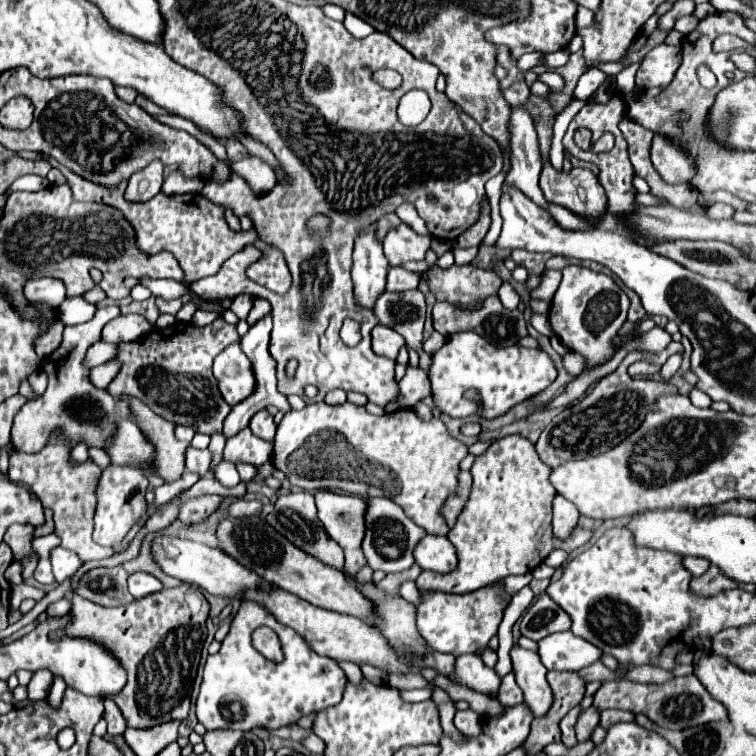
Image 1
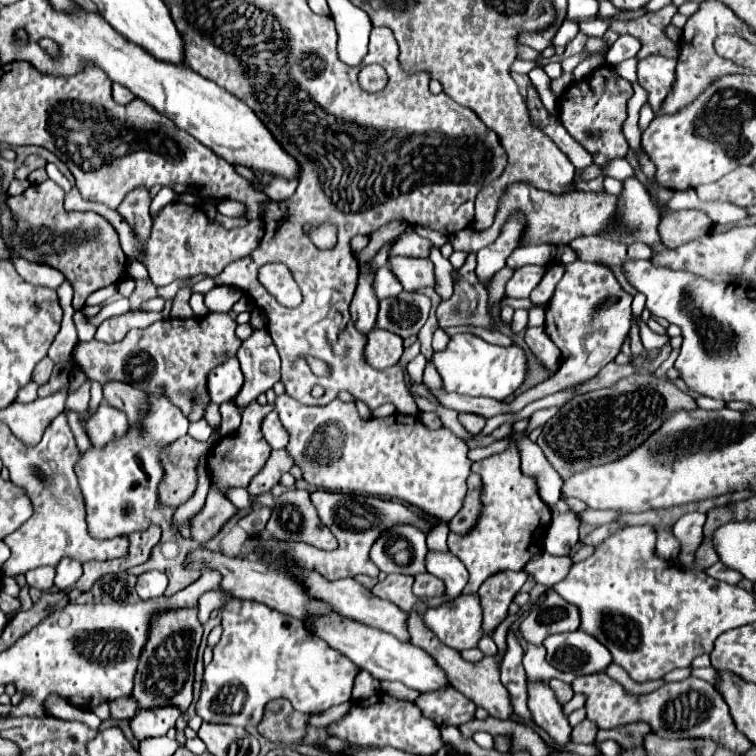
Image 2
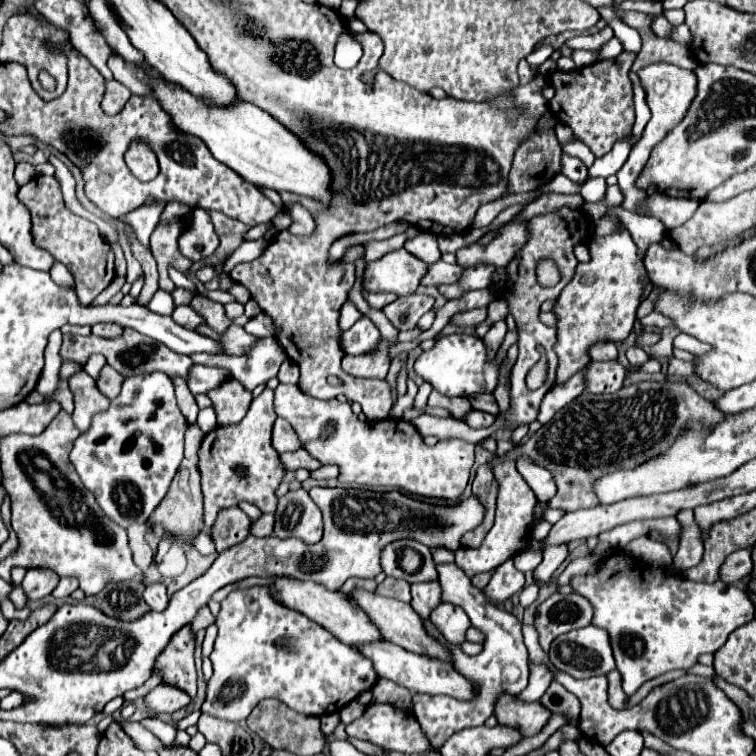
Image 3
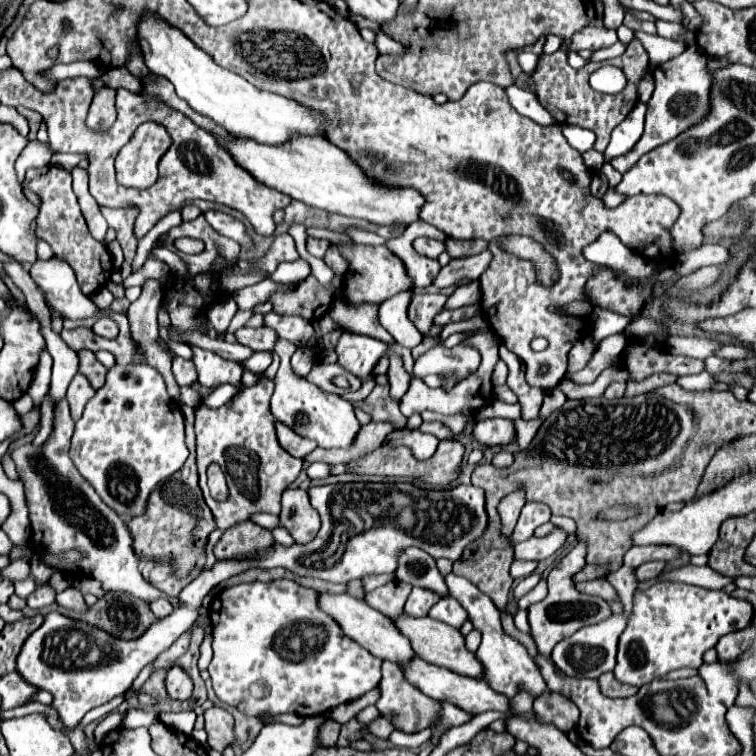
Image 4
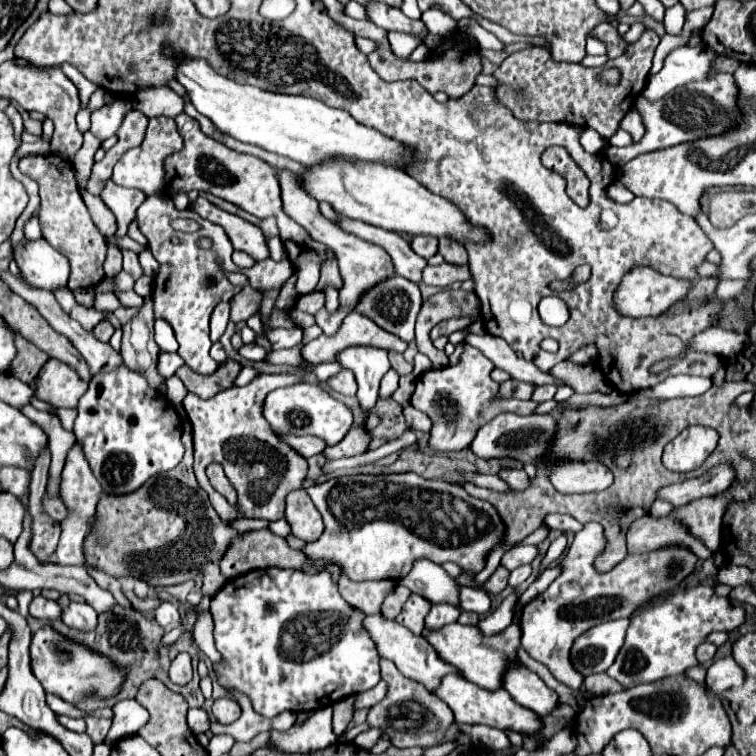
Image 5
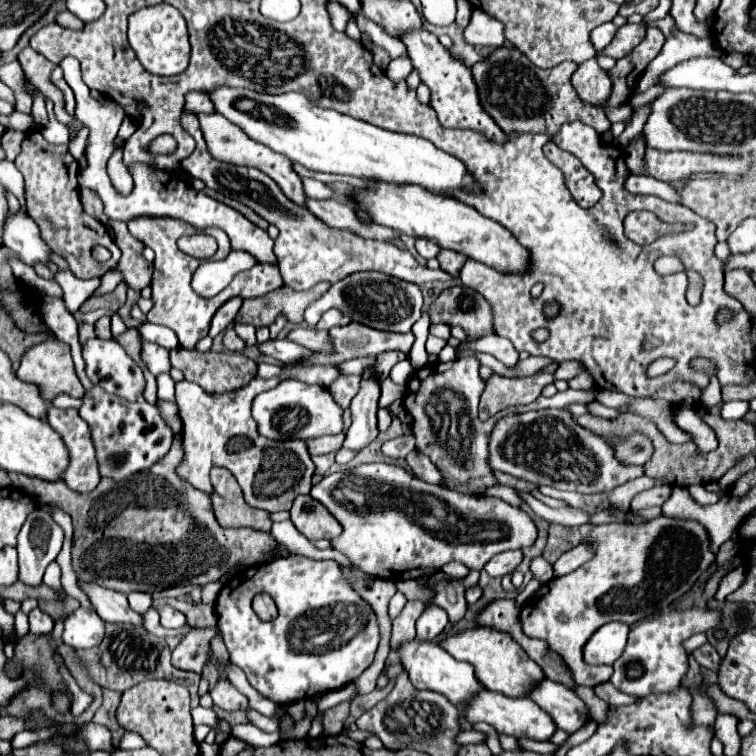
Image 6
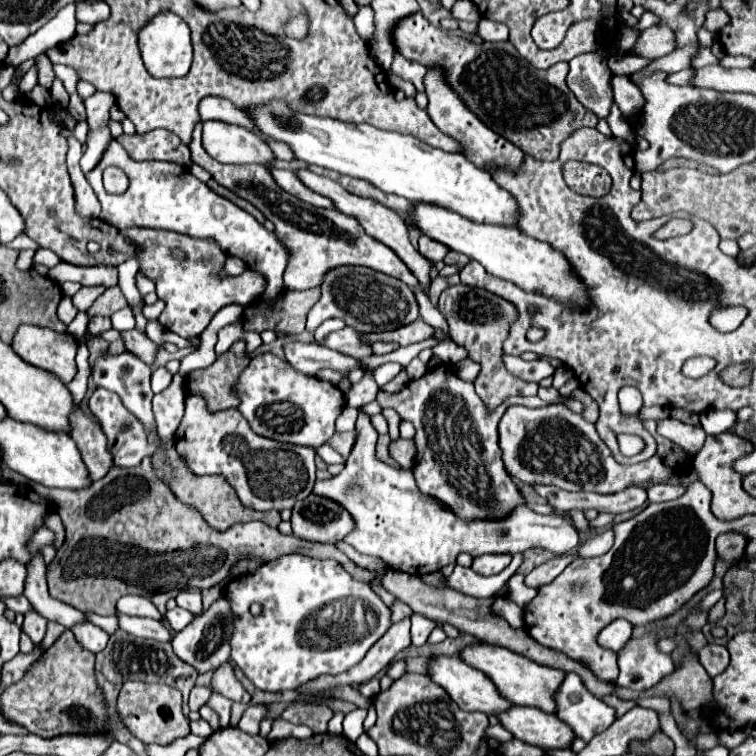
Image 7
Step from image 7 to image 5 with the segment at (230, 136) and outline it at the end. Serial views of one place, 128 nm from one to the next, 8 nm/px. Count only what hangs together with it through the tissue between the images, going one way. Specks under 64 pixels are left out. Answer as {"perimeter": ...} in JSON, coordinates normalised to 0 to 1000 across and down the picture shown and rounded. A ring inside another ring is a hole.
{"perimeter":[[[368,225],[368,241],[373,246],[373,267],[376,267],[376,280],[392,291],[397,299],[405,302],[405,307],[431,323],[434,328],[439,328],[444,333],[444,344],[450,349],[450,362],[452,362],[452,381],[450,381],[450,410],[442,413],[442,415],[434,415],[431,407],[426,407],[421,415],[418,415],[418,429],[429,437],[429,442],[442,442],[447,434],[450,434],[450,426],[455,423],[455,418],[471,405],[471,397],[476,394],[476,386],[481,386],[481,381],[489,381],[492,376],[500,376],[503,370],[513,368],[513,365],[521,365],[521,354],[519,354],[519,344],[516,339],[508,333],[508,328],[497,325],[497,323],[489,323],[489,320],[481,320],[455,304],[450,304],[442,294],[437,294],[434,288],[429,288],[421,278],[421,267],[407,257],[402,254],[402,246],[397,243],[397,230],[392,228],[384,228],[384,225]]]}

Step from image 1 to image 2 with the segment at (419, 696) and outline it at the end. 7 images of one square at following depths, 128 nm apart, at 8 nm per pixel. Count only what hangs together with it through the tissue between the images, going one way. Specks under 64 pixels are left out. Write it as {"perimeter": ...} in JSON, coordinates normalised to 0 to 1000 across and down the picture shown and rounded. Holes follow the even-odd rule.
{"perimeter":[[[505,902],[505,915],[521,921],[521,923],[532,923],[532,926],[550,926],[553,915],[545,915],[540,907],[529,905],[529,902]]]}

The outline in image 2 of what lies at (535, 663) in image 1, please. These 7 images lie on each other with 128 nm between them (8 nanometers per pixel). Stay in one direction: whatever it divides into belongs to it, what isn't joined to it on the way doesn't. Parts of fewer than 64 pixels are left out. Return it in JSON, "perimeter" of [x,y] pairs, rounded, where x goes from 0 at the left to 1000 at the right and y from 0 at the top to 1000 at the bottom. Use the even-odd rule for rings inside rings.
{"perimeter":[[[698,905],[698,937],[706,955],[738,984],[754,984],[754,958],[743,944],[743,934],[730,921],[725,905]]]}

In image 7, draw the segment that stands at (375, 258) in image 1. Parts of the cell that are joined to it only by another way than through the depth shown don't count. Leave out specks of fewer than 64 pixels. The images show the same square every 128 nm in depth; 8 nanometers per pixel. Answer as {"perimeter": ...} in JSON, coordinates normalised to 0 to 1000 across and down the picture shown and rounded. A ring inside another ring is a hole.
{"perimeter":[[[479,545],[474,550],[471,569],[476,571],[476,577],[471,579],[471,587],[466,593],[463,606],[458,608],[455,622],[447,630],[439,630],[434,635],[418,635],[413,651],[423,653],[423,656],[434,656],[434,659],[444,661],[447,667],[455,667],[455,672],[460,672],[460,677],[466,677],[466,685],[471,688],[471,701],[466,701],[458,709],[458,717],[466,720],[476,733],[500,735],[508,743],[513,743],[516,751],[521,751],[521,754],[558,762],[558,759],[569,759],[569,757],[577,757],[577,754],[598,746],[608,730],[619,730],[622,735],[685,733],[685,730],[693,730],[696,725],[714,722],[714,725],[722,725],[725,730],[733,730],[733,733],[749,733],[767,720],[765,701],[759,698],[759,693],[751,685],[743,685],[735,680],[717,683],[717,680],[709,680],[706,675],[701,675],[698,669],[690,669],[688,675],[683,675],[683,680],[672,683],[672,688],[661,688],[661,690],[653,690],[653,688],[616,690],[616,688],[598,683],[598,677],[593,677],[593,672],[587,672],[587,667],[582,667],[579,661],[571,661],[571,656],[561,656],[550,646],[550,638],[548,638],[548,630],[542,622],[519,619],[519,616],[513,616],[497,606],[500,574],[492,566],[489,553]]]}

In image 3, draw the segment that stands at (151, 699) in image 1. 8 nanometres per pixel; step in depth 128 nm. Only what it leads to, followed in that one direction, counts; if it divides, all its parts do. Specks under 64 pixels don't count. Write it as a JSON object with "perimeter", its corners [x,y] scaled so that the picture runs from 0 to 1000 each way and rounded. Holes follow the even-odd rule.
{"perimeter":[[[243,828],[209,868],[206,884],[217,886],[217,902],[233,905],[238,913],[259,921],[259,884],[257,884],[257,841],[251,828]]]}

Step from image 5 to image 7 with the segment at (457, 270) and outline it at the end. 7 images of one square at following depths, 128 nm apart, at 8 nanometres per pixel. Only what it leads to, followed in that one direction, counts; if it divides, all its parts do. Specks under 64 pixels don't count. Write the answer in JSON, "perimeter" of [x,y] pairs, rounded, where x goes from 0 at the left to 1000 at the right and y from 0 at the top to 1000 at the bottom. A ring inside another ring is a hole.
{"perimeter":[[[259,164],[254,175],[251,201],[254,214],[272,222],[280,235],[307,251],[310,257],[320,259],[323,265],[333,267],[354,291],[360,291],[364,307],[370,310],[378,328],[386,333],[381,344],[381,354],[376,360],[376,381],[378,384],[405,384],[423,376],[429,360],[434,354],[450,352],[450,349],[468,349],[468,352],[487,352],[492,357],[500,357],[505,362],[513,362],[519,368],[532,370],[542,381],[550,378],[550,365],[540,360],[537,349],[508,323],[495,317],[476,302],[474,291],[466,291],[466,286],[452,283],[444,275],[418,275],[410,270],[402,270],[399,265],[392,265],[381,254],[376,254],[357,233],[357,228],[344,217],[291,217],[280,206],[275,206],[265,190],[265,169],[267,164]]]}

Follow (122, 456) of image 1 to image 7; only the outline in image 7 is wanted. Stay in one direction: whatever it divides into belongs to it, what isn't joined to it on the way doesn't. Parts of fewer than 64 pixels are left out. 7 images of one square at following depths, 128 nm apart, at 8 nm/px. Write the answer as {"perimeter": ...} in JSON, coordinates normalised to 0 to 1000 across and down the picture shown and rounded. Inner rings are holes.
{"perimeter":[[[29,429],[19,442],[16,460],[29,476],[71,492],[85,508],[90,508],[101,495],[98,474],[103,452],[90,439],[79,442],[66,434]]]}

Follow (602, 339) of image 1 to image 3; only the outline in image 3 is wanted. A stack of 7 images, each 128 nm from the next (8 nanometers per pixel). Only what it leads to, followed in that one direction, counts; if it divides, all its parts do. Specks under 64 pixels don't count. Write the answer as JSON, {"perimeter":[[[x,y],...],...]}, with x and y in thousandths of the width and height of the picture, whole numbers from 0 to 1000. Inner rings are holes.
{"perimeter":[[[817,299],[807,312],[786,315],[778,328],[783,344],[765,349],[757,373],[741,389],[733,410],[738,418],[735,468],[741,474],[735,508],[749,505],[757,495],[780,479],[775,463],[783,452],[796,447],[817,452],[833,442],[857,370],[849,339],[844,336],[844,325],[839,323],[833,307],[823,299]],[[646,519],[632,521],[632,524],[624,524],[624,526],[622,526],[622,534],[624,534],[627,542],[643,542],[643,545],[659,548],[659,534],[656,534],[653,524],[646,521]]]}

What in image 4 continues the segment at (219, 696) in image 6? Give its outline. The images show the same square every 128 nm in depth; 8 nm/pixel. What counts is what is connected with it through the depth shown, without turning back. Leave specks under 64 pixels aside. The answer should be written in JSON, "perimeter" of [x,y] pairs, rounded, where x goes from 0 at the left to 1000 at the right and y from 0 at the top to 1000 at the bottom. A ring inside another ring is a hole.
{"perimeter":[[[280,934],[270,942],[270,950],[272,950],[272,968],[275,968],[278,989],[294,995],[310,979],[310,971],[307,971],[310,950],[307,950],[307,944],[299,937]]]}

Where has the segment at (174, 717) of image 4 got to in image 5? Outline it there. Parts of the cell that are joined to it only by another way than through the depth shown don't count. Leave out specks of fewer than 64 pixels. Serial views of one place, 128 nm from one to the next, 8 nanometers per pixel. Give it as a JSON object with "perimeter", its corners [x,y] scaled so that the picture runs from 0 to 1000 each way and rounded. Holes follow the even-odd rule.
{"perimeter":[[[251,937],[246,950],[249,950],[249,958],[251,958],[254,968],[265,971],[265,968],[275,968],[278,966],[278,947],[267,937]]]}

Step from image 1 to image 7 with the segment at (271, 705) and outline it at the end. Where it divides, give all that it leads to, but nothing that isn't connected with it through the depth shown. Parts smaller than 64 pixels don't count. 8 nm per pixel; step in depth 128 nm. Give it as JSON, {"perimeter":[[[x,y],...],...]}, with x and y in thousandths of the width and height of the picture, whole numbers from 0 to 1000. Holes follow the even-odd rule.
{"perimeter":[[[378,733],[378,735],[370,735],[365,741],[357,741],[352,743],[349,749],[344,749],[339,757],[328,759],[328,762],[315,762],[310,765],[302,775],[299,775],[299,786],[304,791],[304,799],[307,799],[307,810],[310,810],[310,839],[307,839],[307,847],[304,847],[304,854],[307,854],[307,873],[312,876],[312,881],[323,889],[323,894],[344,913],[354,913],[354,915],[365,915],[365,913],[389,913],[392,907],[397,907],[399,902],[407,902],[423,892],[450,892],[450,889],[458,889],[460,884],[471,881],[481,868],[484,862],[495,854],[497,847],[503,847],[508,841],[508,836],[516,831],[519,820],[516,820],[516,804],[503,794],[503,788],[481,770],[474,770],[468,767],[444,741],[421,741],[421,738],[410,738],[410,735],[402,735],[402,733]],[[333,796],[344,796],[347,799],[347,810],[344,815],[333,815],[328,810],[331,799]]]}

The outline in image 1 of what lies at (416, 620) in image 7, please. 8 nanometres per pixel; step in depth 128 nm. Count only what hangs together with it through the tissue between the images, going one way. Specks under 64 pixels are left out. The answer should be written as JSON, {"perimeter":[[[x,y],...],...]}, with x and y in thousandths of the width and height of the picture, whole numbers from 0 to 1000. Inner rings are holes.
{"perimeter":[[[651,775],[608,788],[593,788],[585,783],[558,783],[558,799],[550,802],[553,833],[574,860],[593,862],[601,868],[632,862],[643,857],[646,847],[656,839],[659,825],[664,823],[667,815],[667,804],[672,802],[672,794],[675,788],[669,788],[664,778]]]}

